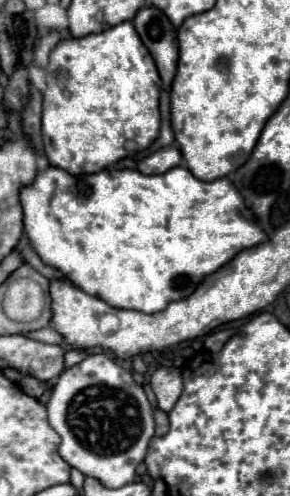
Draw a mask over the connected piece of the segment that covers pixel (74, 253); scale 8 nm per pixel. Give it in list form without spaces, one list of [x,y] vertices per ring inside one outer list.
[[[48,165],[44,171],[36,173],[36,177],[30,185],[22,187],[20,203],[24,209],[24,231],[30,239],[30,245],[42,259],[42,263],[58,269],[72,281],[72,285],[76,285],[78,289],[86,291],[92,297],[98,297],[98,299],[110,303],[116,309],[134,309],[134,311],[142,311],[142,313],[162,311],[170,301],[178,301],[178,299],[184,299],[186,295],[190,295],[206,275],[214,273],[218,267],[228,263],[238,251],[266,241],[266,233],[262,231],[262,227],[258,227],[252,211],[244,205],[242,195],[238,195],[238,191],[230,179],[222,177],[222,179],[216,179],[210,183],[202,183],[186,167],[174,167],[162,175],[142,175],[136,169],[120,169],[120,171],[118,169],[110,169],[110,171],[104,169],[104,171],[98,171],[92,175],[70,175],[64,169]]]

